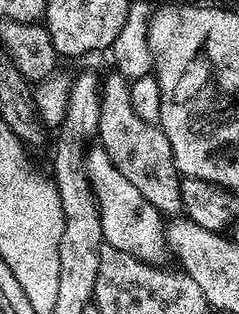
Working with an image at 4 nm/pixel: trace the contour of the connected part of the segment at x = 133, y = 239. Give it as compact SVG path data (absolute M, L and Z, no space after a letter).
M100 144L93 145L87 151L83 169L88 174L96 197L105 243L122 252L130 252L132 256L138 256L144 262L163 263L164 254L169 253L165 242L166 222L154 204L150 204L149 200L118 172L118 168L111 163L110 156Z

